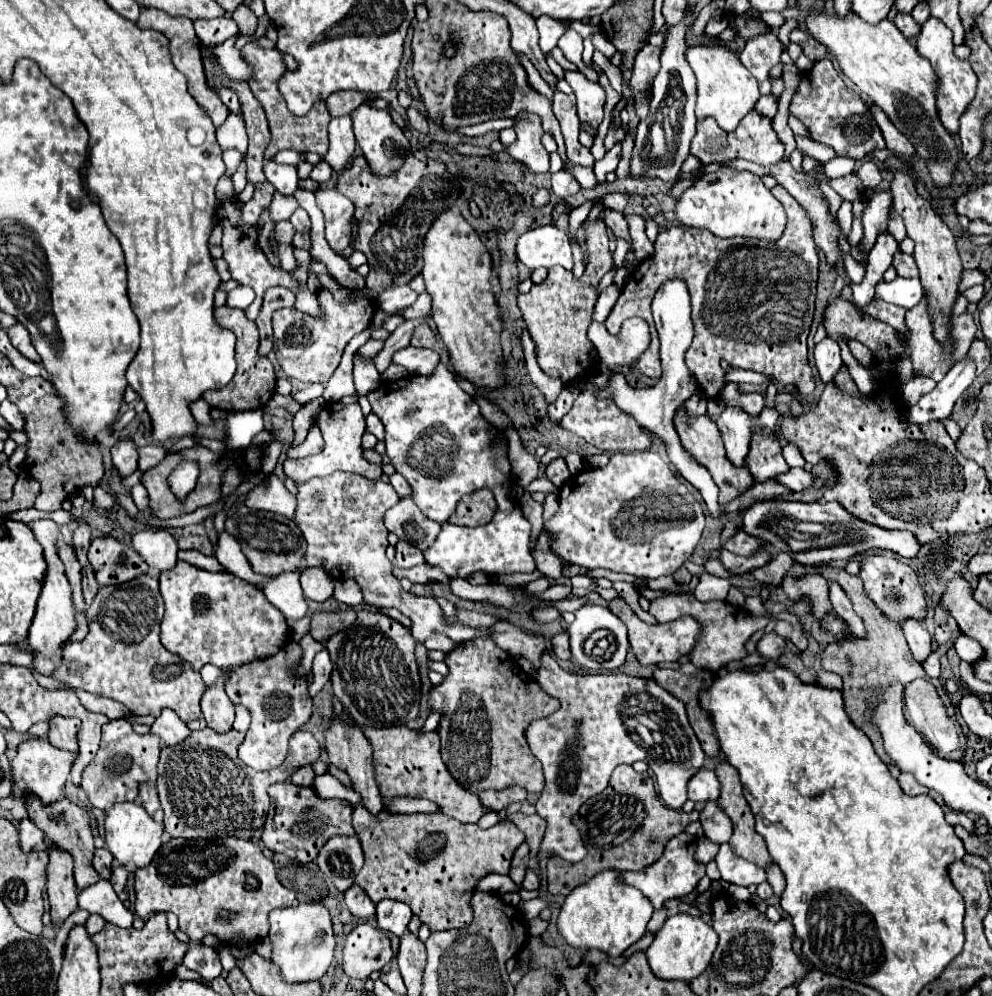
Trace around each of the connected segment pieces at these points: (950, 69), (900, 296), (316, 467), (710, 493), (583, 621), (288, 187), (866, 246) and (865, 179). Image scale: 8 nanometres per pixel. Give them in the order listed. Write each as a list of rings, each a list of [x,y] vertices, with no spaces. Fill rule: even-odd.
[[[928,18],[926,24],[922,24],[922,32],[918,36],[918,42],[916,42],[916,50],[928,58],[932,62],[932,68],[934,72],[938,74],[940,78],[940,84],[942,84],[942,92],[938,94],[938,112],[940,112],[940,120],[942,124],[952,132],[956,134],[958,132],[958,116],[966,110],[966,106],[970,104],[970,100],[974,98],[974,92],[976,92],[976,76],[974,76],[974,70],[970,68],[968,62],[962,62],[954,56],[952,52],[954,44],[952,44],[952,32],[944,26],[942,20],[938,18]]]
[[[896,278],[892,282],[880,280],[876,284],[876,296],[880,296],[884,302],[892,302],[906,310],[916,306],[922,294],[924,294],[924,288],[918,278]]]
[[[332,402],[318,414],[316,424],[320,426],[322,437],[326,442],[324,450],[320,454],[316,454],[316,456],[308,456],[308,458],[284,460],[286,478],[290,478],[294,484],[304,484],[310,478],[328,476],[328,474],[338,472],[338,470],[354,472],[354,474],[366,476],[368,480],[378,480],[382,476],[382,468],[378,464],[372,464],[366,458],[362,458],[364,450],[360,446],[360,440],[362,440],[362,434],[366,430],[366,424],[364,424],[364,414],[360,410],[360,404]]]
[[[670,280],[670,282],[662,284],[654,294],[652,314],[654,314],[658,336],[660,336],[660,358],[662,358],[662,370],[664,370],[658,384],[654,384],[652,388],[634,388],[626,382],[622,372],[612,372],[608,386],[598,390],[596,396],[602,400],[614,400],[614,404],[622,412],[626,412],[628,416],[634,416],[634,420],[642,428],[646,428],[648,432],[658,436],[666,444],[666,452],[670,456],[670,462],[676,466],[676,470],[702,494],[710,516],[714,520],[722,520],[722,518],[726,518],[726,512],[722,510],[722,506],[718,502],[718,486],[714,484],[708,470],[702,464],[698,464],[694,458],[690,458],[690,454],[684,450],[684,446],[674,430],[674,424],[672,424],[674,408],[678,408],[680,404],[684,404],[684,400],[688,400],[692,394],[698,392],[696,380],[690,376],[690,370],[684,364],[684,352],[690,348],[692,336],[694,336],[694,326],[692,326],[692,318],[690,318],[690,296],[688,296],[686,284],[682,284],[682,280]]]
[[[586,604],[580,610],[576,610],[574,615],[575,619],[568,628],[568,634],[570,634],[570,644],[572,644],[572,656],[578,660],[578,664],[582,668],[590,668],[590,670],[620,668],[624,664],[628,648],[630,648],[628,636],[626,636],[626,626],[622,624],[622,620],[618,620],[618,616],[614,616],[608,608],[598,606],[598,604]],[[598,628],[606,628],[616,636],[618,648],[606,664],[600,664],[600,662],[594,662],[592,658],[588,658],[582,648],[584,640]]]
[[[266,162],[264,164],[264,174],[266,180],[284,196],[290,196],[298,188],[298,176],[296,176],[296,166],[286,166],[286,164],[276,164],[276,162]]]
[[[870,192],[868,206],[860,216],[864,236],[858,244],[858,250],[864,258],[868,258],[870,248],[874,246],[876,238],[886,230],[888,226],[888,210],[890,210],[890,192]]]
[[[866,160],[866,162],[856,170],[856,176],[862,180],[862,186],[864,186],[864,188],[874,188],[874,186],[878,186],[878,182],[882,180],[880,168],[878,168],[872,160]]]

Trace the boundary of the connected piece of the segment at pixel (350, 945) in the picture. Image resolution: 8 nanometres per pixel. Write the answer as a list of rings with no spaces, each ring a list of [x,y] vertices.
[[[362,922],[346,938],[344,972],[350,978],[366,980],[372,972],[378,972],[384,964],[388,964],[392,956],[394,952],[388,936],[382,930]]]

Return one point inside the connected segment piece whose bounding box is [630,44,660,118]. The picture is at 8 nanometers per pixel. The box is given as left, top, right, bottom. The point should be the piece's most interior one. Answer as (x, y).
(646, 65)

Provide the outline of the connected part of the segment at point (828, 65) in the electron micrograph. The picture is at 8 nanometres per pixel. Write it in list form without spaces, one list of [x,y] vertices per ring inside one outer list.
[[[830,58],[818,60],[810,72],[802,74],[800,86],[792,96],[789,111],[804,126],[808,126],[808,130],[814,134],[814,140],[832,146],[840,156],[850,156],[858,160],[864,158],[870,150],[884,148],[884,138],[878,124],[870,116],[862,98],[842,82]]]

